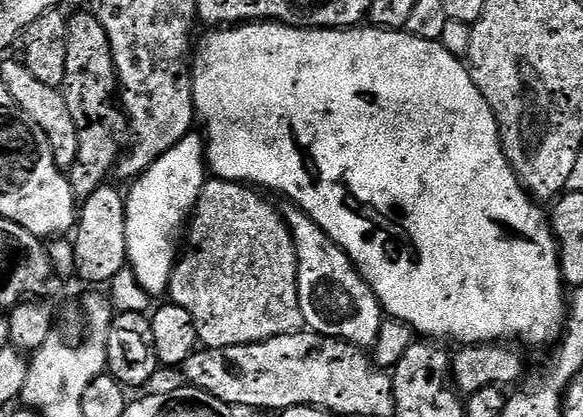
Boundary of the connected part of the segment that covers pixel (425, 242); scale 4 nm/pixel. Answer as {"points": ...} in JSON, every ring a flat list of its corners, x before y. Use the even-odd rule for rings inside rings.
{"points":[[260,21,257,23,245,23,232,26,230,29,215,29,203,40,198,40,197,47,200,51,194,52,195,67,193,63,193,74,191,75,191,96,195,99,195,113,198,122,203,122,202,130,205,132,205,166,212,176,216,179,224,179,229,183,242,183,250,185,255,189,268,187,271,191,276,191,279,195,288,195,290,202,299,210,305,212,338,247,342,247,351,256,352,263,359,269,359,274,366,279,367,284,375,290,375,296,384,312,392,319,399,319,403,323,411,326,412,332,421,334,431,341,444,341,452,339,455,345,470,345,472,343,493,343,496,341,515,341,511,339,524,339,527,343,551,343,554,344,560,338,564,330,565,320,565,284,563,274,559,271,559,253,551,234,551,224,545,211,542,211,540,204,532,199,526,191,519,185,519,180,511,172,511,167,507,164,507,158,503,152,503,146,499,140,499,126,495,121,495,114,491,112,489,101,485,97,467,70,464,60,455,55,450,55,442,42,433,40,422,40,421,37,413,36,407,31,380,31,378,29,304,29,301,27,287,27,283,23,273,23,270,21]]}

